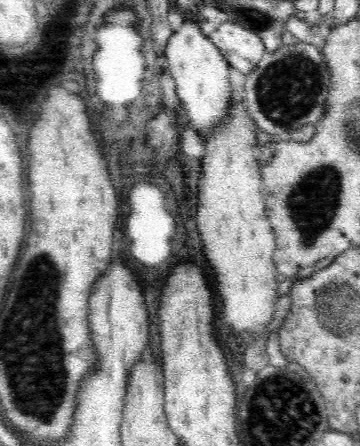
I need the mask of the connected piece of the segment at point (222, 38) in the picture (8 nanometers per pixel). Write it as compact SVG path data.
M230 21L221 23L207 37L220 49L228 64L242 74L250 74L266 52L262 39L253 30Z

